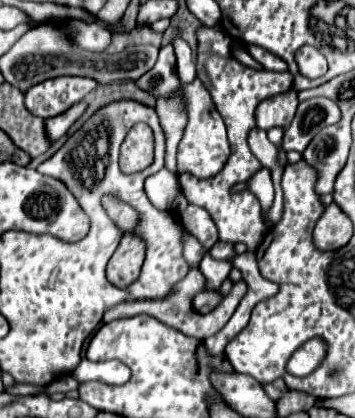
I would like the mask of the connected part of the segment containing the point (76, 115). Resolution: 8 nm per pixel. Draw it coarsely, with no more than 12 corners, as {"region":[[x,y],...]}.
{"region":[[87,102],[47,120],[49,138],[59,140],[87,110]]}

